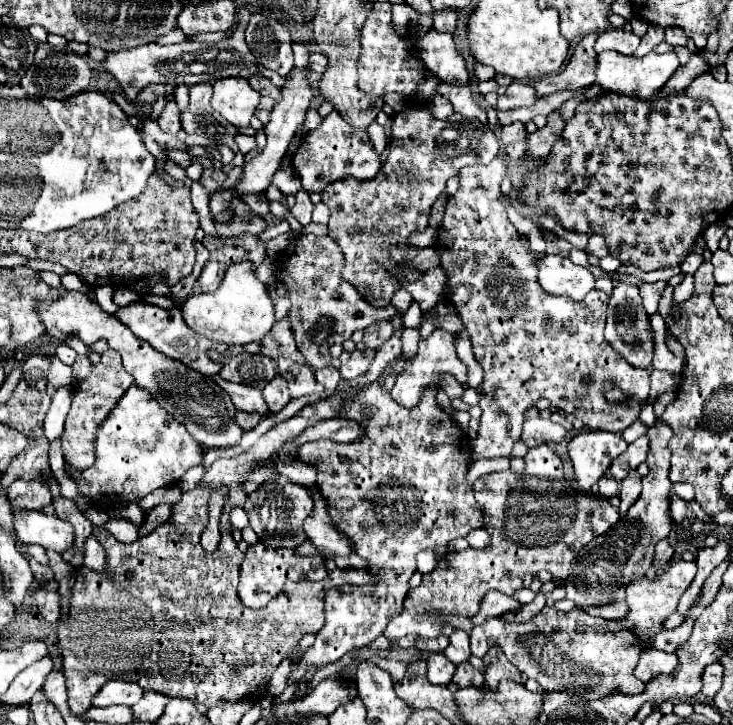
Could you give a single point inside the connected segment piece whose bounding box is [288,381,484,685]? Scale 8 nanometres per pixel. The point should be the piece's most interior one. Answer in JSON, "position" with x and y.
{"position":[422,449]}

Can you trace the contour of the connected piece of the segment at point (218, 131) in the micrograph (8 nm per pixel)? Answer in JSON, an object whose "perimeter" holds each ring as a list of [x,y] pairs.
{"perimeter":[[[196,83],[188,91],[190,103],[186,111],[180,113],[182,129],[192,135],[192,133],[204,133],[208,137],[218,137],[218,135],[228,135],[232,131],[230,123],[220,117],[210,105],[212,97],[212,85],[210,83]]]}

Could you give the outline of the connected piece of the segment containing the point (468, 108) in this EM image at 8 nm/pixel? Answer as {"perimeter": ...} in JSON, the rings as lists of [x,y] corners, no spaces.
{"perimeter":[[[440,83],[438,95],[448,97],[448,99],[452,101],[452,105],[454,105],[454,111],[464,113],[464,117],[476,117],[476,119],[480,119],[484,125],[488,123],[488,117],[486,117],[484,109],[478,105],[476,93],[474,93],[470,87]]]}

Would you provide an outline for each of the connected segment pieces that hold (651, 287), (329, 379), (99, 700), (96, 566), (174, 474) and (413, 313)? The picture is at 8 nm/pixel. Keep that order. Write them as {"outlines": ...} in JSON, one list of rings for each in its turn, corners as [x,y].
{"outlines":[[[[658,281],[658,283],[642,283],[640,285],[640,295],[642,295],[642,305],[648,317],[652,317],[658,311],[658,301],[664,293],[664,289],[668,287],[666,281]]],[[[324,367],[324,369],[318,369],[316,371],[316,379],[318,379],[318,383],[320,385],[324,385],[326,389],[336,389],[338,387],[338,383],[340,383],[340,373],[338,373],[338,369],[336,367]]],[[[112,679],[108,681],[98,695],[94,697],[94,705],[96,707],[108,707],[108,705],[136,705],[136,701],[140,701],[144,695],[144,689],[132,681],[124,681],[124,679]]],[[[90,537],[84,543],[84,561],[82,561],[82,567],[88,567],[88,569],[104,575],[106,573],[104,571],[106,565],[108,563],[106,563],[106,551],[104,551],[104,547],[94,537]]],[[[132,385],[124,397],[116,403],[112,413],[100,423],[96,437],[94,437],[94,447],[96,447],[96,463],[90,469],[72,469],[66,467],[66,473],[76,481],[78,487],[78,497],[86,499],[90,505],[106,505],[110,499],[114,501],[140,501],[148,493],[160,487],[170,487],[176,485],[182,475],[202,463],[204,451],[192,439],[192,435],[186,431],[186,427],[170,417],[154,397],[146,389],[140,389],[138,385]]],[[[412,303],[410,309],[404,313],[404,327],[418,329],[420,325],[422,325],[422,311],[420,311],[418,303]]]]}

